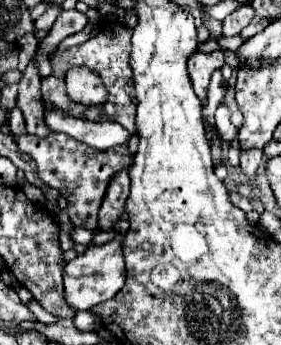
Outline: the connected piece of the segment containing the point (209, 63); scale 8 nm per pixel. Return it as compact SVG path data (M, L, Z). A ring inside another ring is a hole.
M214 51L214 53L192 53L188 59L188 73L194 85L196 95L206 103L206 87L210 81L210 75L214 69L220 69L224 65L224 53Z

